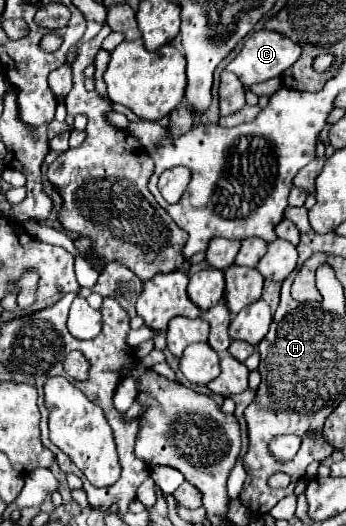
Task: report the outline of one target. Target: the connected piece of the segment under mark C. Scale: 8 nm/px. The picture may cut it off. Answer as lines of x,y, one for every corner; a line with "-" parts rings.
260,29
246,39
242,53
228,63
226,71
232,71
244,87
250,87
254,83
280,77
298,61
298,57
300,47
292,39

